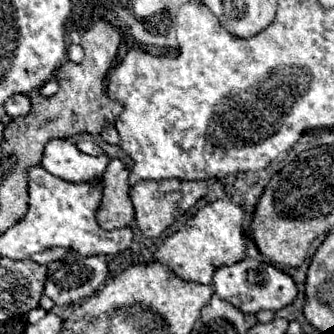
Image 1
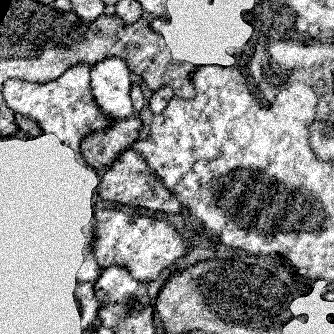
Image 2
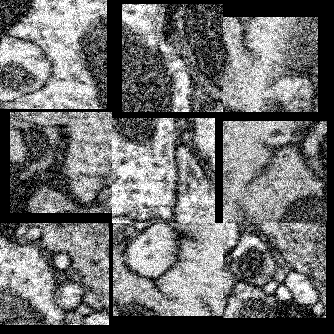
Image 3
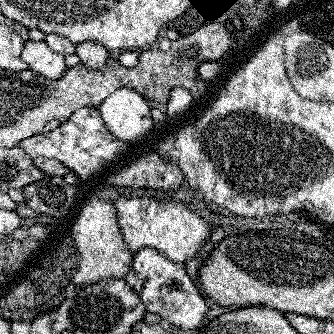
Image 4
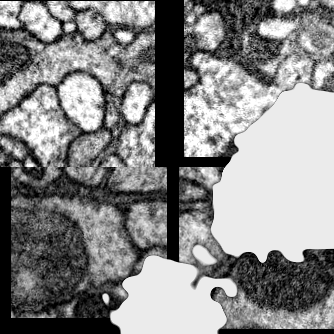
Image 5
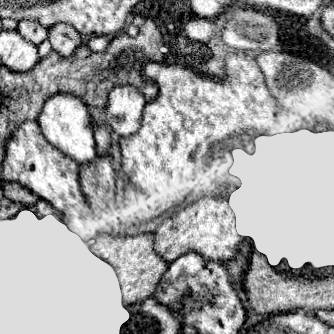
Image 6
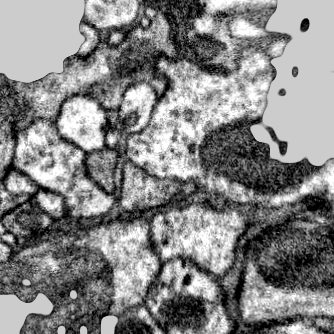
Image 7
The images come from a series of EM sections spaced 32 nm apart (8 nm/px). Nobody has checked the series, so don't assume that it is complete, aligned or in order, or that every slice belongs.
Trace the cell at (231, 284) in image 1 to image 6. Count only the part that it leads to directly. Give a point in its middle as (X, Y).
(202, 293)

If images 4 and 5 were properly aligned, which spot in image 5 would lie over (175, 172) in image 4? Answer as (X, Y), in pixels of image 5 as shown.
(194, 188)

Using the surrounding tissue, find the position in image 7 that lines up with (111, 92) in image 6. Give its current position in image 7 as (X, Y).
(125, 93)

